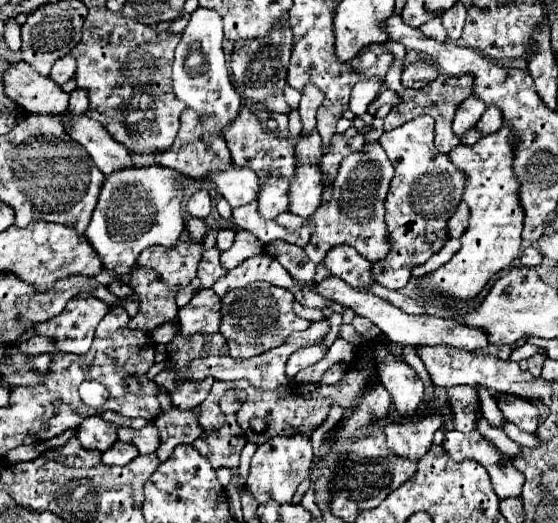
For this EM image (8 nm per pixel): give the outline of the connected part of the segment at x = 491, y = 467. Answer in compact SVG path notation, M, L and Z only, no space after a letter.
M448 431L444 439L444 449L454 461L474 459L486 467L494 493L500 499L520 497L520 489L524 485L524 475L514 467L512 457L500 453L484 435L478 431L460 433Z

